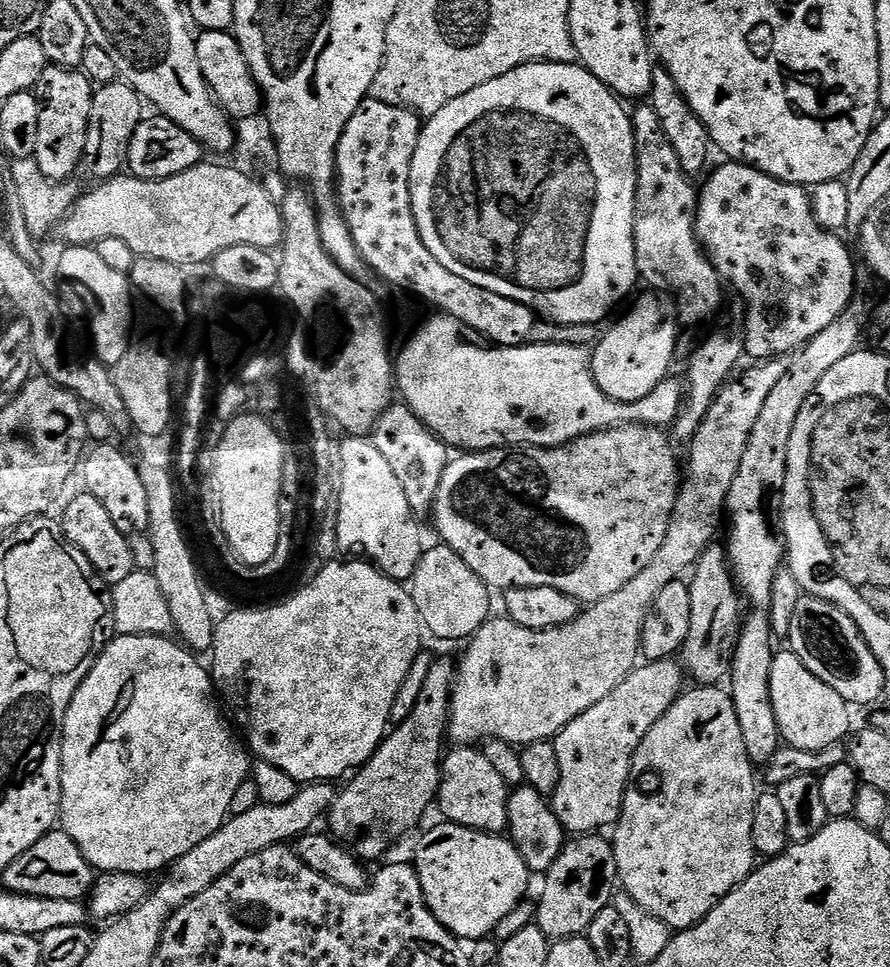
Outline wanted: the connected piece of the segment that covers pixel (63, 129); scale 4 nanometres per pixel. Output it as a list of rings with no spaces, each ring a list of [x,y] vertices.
[[[48,66],[38,78],[34,95],[40,113],[36,122],[36,133],[32,137],[31,159],[44,178],[63,182],[69,181],[74,177],[72,175],[77,175],[93,91],[92,82],[80,70]]]

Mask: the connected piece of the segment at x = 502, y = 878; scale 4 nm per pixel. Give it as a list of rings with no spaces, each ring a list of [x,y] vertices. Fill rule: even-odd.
[[[439,823],[429,832],[421,834],[420,841],[416,844],[416,860],[414,859],[418,882],[421,883],[421,892],[428,909],[455,939],[457,936],[460,940],[475,942],[491,937],[498,922],[525,899],[524,891],[527,890],[530,879],[529,870],[507,835],[475,832],[473,828],[461,824]]]

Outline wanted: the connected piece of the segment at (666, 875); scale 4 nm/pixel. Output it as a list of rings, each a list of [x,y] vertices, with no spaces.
[[[696,686],[693,689],[693,692],[685,691],[680,695],[672,703],[670,710],[666,710],[666,714],[662,714],[662,718],[658,718],[658,722],[654,722],[654,726],[648,731],[646,738],[640,743],[638,750],[632,756],[633,769],[637,773],[654,772],[658,783],[655,786],[655,791],[648,795],[633,790],[625,795],[620,819],[614,825],[614,831],[611,833],[613,836],[610,836],[613,863],[615,864],[619,887],[624,887],[621,889],[642,911],[649,912],[655,920],[660,920],[665,926],[673,930],[690,930],[695,924],[706,919],[710,910],[716,906],[716,901],[723,900],[727,892],[731,892],[732,889],[745,883],[748,877],[753,875],[754,865],[758,860],[756,850],[752,847],[752,821],[748,817],[758,796],[756,780],[752,777],[754,765],[748,759],[746,746],[742,742],[742,732],[738,726],[736,711],[732,706],[731,695],[725,689],[723,692],[723,687],[720,686]]]

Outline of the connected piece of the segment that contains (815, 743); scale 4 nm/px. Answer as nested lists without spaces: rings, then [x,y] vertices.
[[[781,650],[773,655],[768,678],[768,698],[776,729],[787,747],[803,752],[817,752],[843,741],[849,712],[844,699],[834,694],[826,682],[814,678],[814,674],[810,674],[810,670],[806,670],[806,666],[802,666],[802,662],[798,662],[792,652]]]

